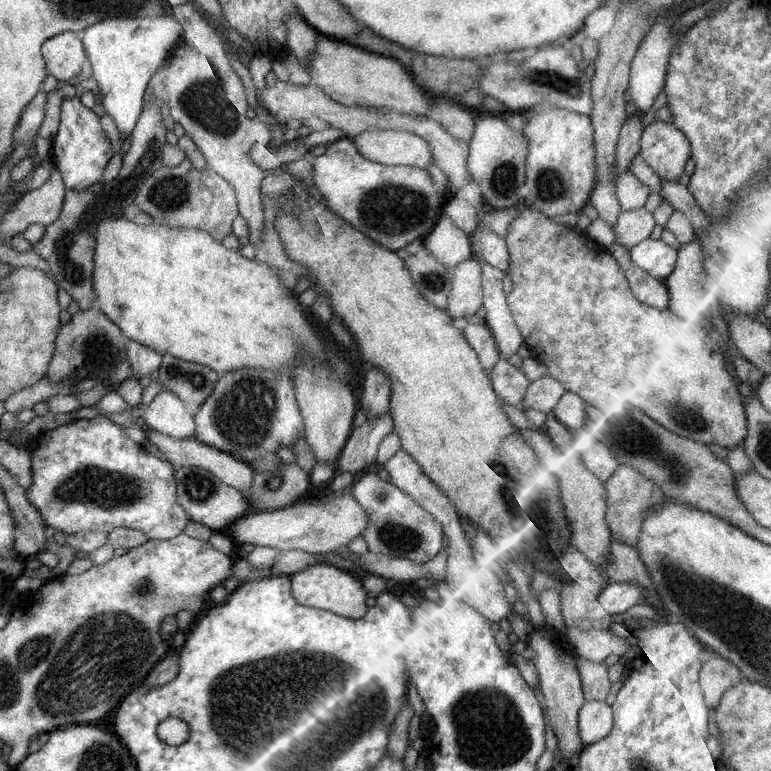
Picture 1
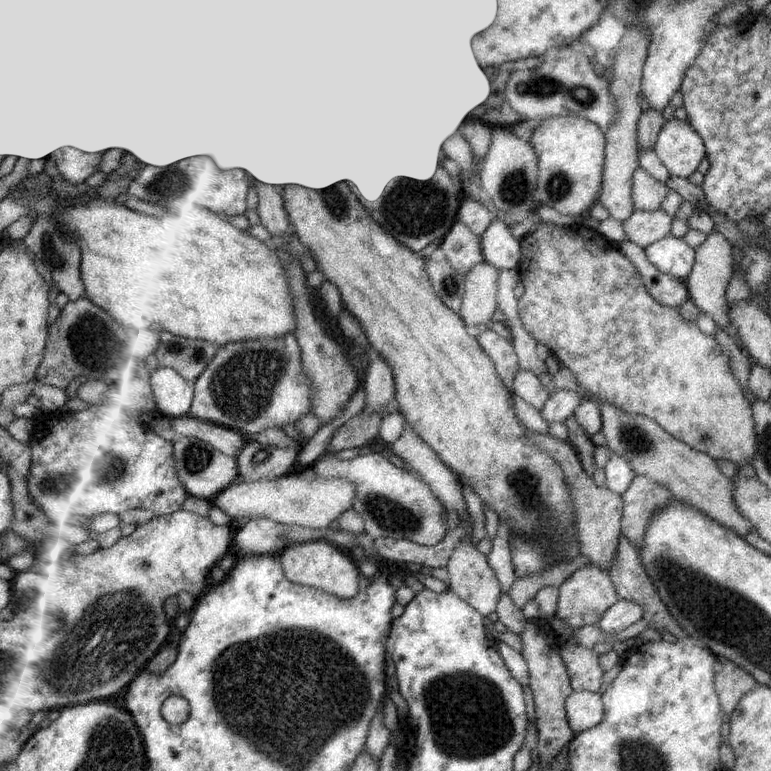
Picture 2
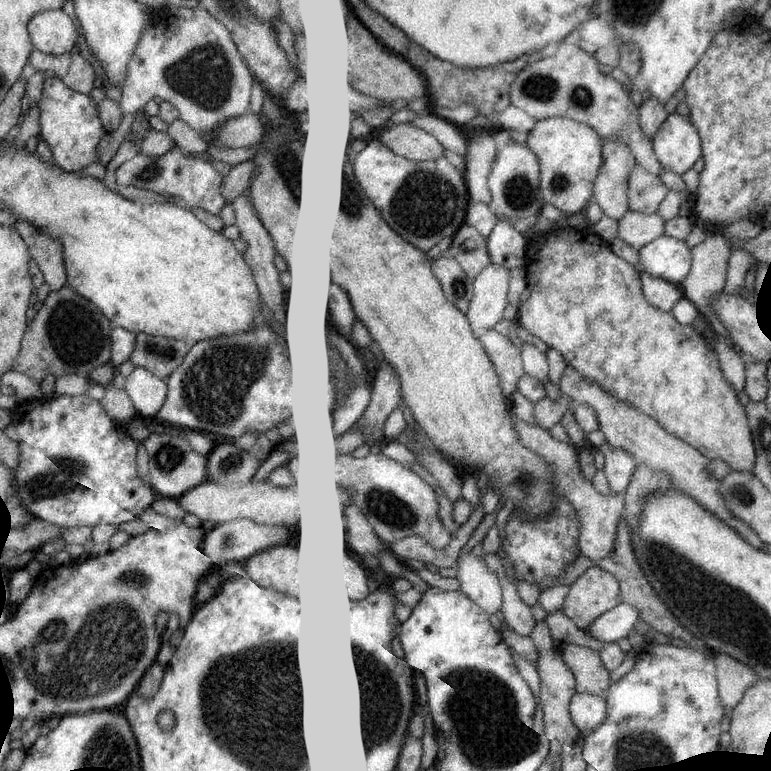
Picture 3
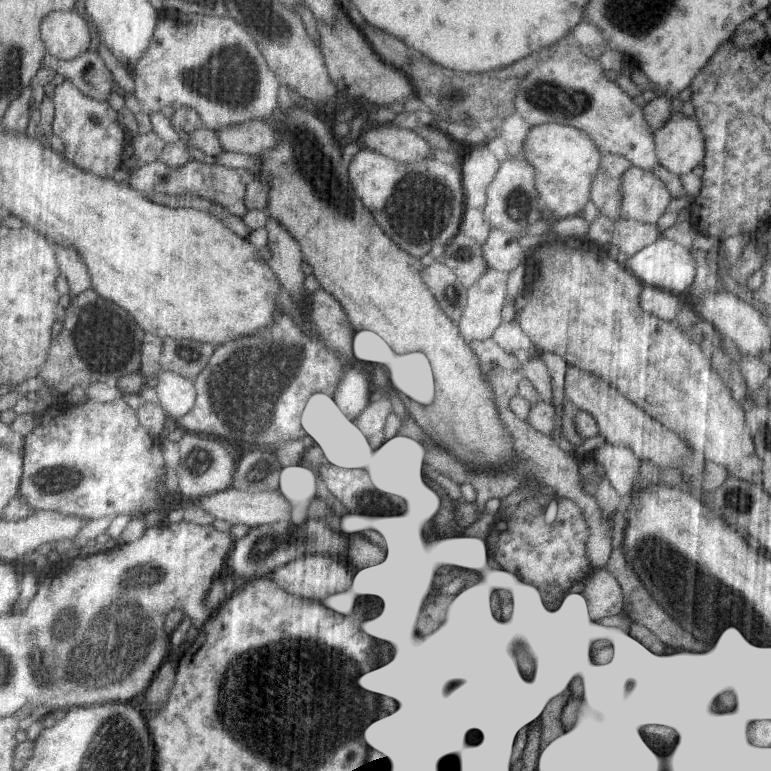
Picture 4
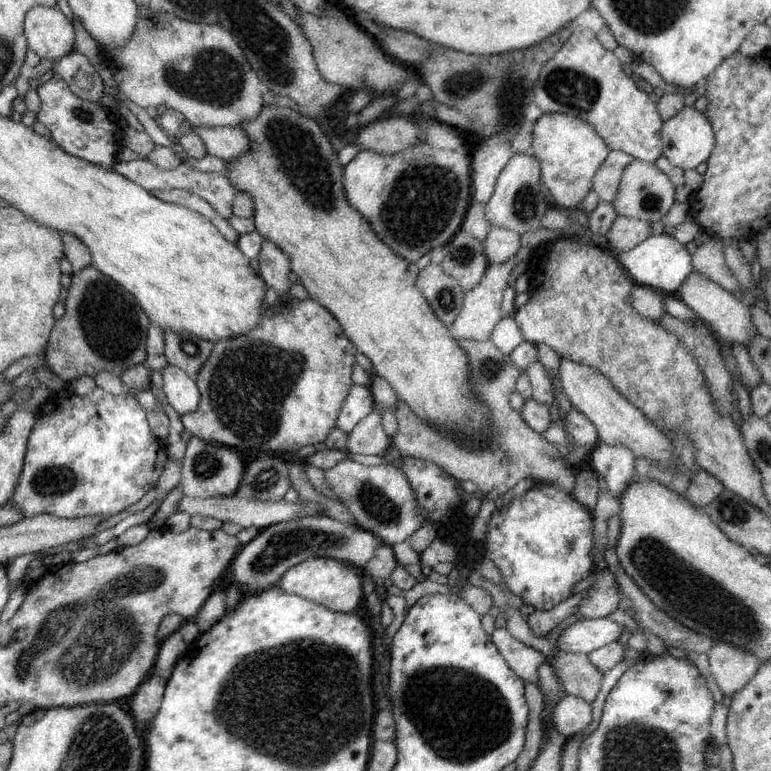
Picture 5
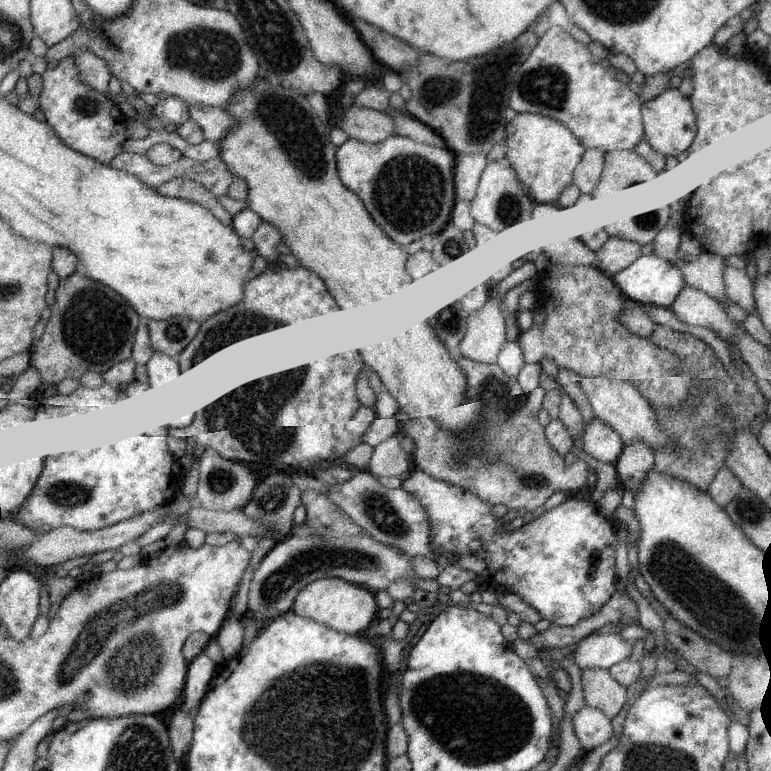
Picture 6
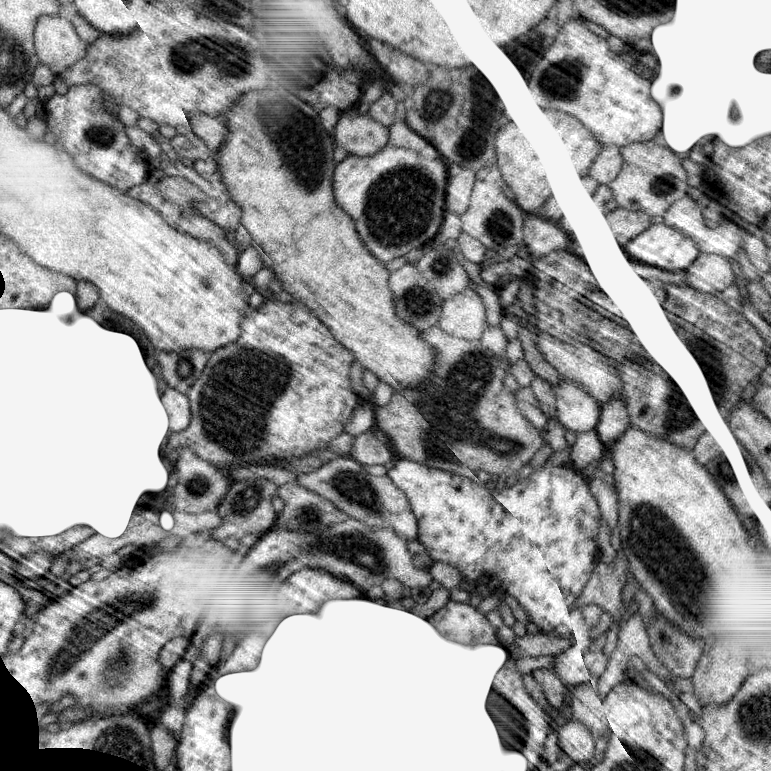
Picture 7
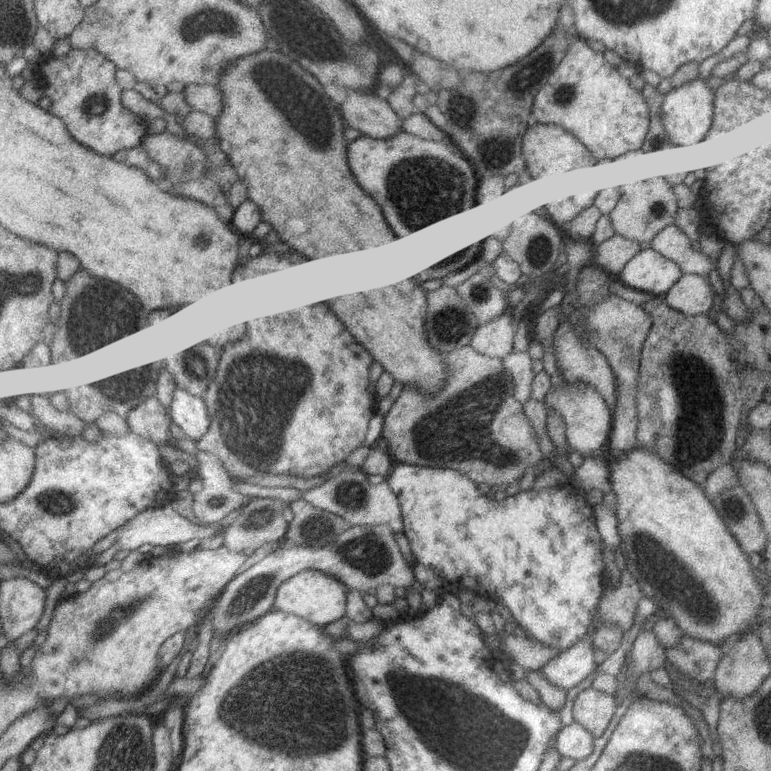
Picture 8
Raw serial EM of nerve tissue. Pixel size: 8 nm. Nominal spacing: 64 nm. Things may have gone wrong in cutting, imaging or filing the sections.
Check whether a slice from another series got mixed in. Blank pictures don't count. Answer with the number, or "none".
none

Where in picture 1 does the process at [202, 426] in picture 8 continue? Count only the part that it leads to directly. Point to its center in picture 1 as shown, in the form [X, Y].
[167, 413]

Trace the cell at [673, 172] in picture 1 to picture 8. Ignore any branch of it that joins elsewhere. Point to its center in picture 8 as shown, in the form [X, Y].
[687, 111]

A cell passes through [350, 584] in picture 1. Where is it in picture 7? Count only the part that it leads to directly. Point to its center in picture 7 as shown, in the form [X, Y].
[311, 596]

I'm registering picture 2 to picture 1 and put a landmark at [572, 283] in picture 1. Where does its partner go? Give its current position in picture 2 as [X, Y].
[585, 282]

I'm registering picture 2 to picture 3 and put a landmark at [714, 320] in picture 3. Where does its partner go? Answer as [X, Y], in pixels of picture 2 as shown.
[719, 319]

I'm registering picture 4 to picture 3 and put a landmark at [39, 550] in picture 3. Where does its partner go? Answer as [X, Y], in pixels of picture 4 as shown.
[47, 544]

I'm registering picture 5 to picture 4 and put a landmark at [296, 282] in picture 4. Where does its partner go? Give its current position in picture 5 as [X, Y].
[286, 293]

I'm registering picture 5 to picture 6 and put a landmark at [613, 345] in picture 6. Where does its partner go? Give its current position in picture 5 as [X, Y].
[613, 330]

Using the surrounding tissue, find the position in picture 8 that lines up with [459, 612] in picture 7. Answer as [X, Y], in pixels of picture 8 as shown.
[446, 615]

